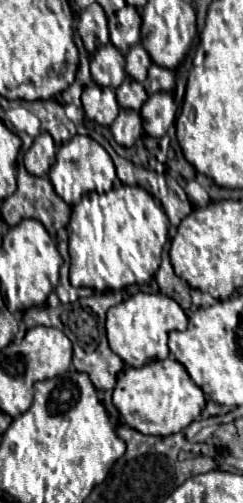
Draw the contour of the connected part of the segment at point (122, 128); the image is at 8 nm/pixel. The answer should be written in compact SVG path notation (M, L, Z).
M121 110L119 116L115 118L115 122L111 124L111 132L117 144L129 148L135 144L137 138L141 138L143 128L141 128L141 116L139 112L131 112L131 110Z

